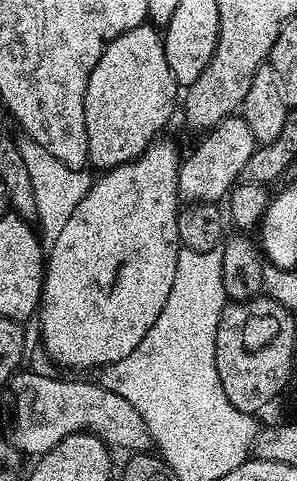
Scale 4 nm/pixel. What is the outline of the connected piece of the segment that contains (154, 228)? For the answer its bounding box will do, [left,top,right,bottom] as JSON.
[36,139,180,369]

